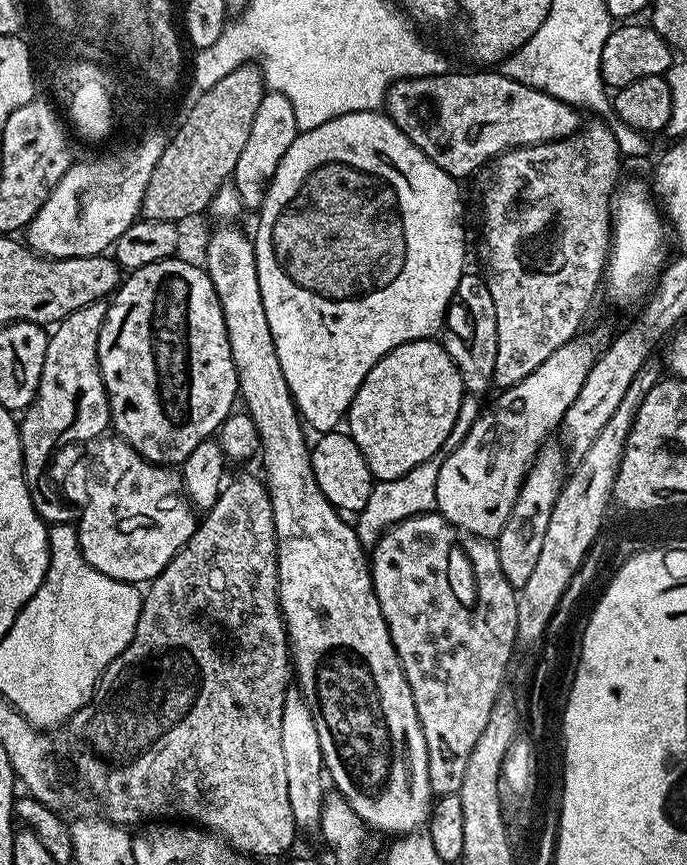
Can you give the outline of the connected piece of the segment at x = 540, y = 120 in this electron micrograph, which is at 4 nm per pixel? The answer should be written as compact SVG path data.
M449 70L443 76L423 76L422 78L414 78L413 80L397 80L388 88L385 96L384 112L391 120L403 128L404 133L410 139L416 142L416 145L426 153L429 158L435 162L439 168L446 170L446 174L450 174L454 178L461 178L460 176L468 176L471 172L476 172L484 163L495 161L496 157L501 152L507 152L510 148L528 148L532 144L549 144L551 140L565 140L568 136L575 136L577 132L581 131L582 123L580 124L581 114L577 109L558 98L544 93L540 89L531 88L524 85L522 82L512 81L508 77L504 77L498 70L476 70L480 72L455 72Z

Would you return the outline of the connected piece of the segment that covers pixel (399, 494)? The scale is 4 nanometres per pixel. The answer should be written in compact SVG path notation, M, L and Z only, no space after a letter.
M466 394L462 398L458 418L454 418L454 426L450 429L450 434L446 434L446 442L442 442L439 454L431 456L426 462L422 462L418 466L414 466L414 470L402 474L402 478L373 483L372 493L366 506L354 520L356 537L359 538L361 544L365 546L375 545L381 534L388 531L391 525L397 524L398 521L404 520L408 516L417 516L420 512L431 512L436 508L438 470L442 466L444 457L454 454L454 450L458 450L462 438L466 438L466 434L470 434L470 426L474 426L474 422L482 411L480 400L481 397L476 394Z

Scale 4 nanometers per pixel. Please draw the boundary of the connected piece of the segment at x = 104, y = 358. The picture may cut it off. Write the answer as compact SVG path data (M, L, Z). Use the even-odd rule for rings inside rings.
M177 258L150 262L116 289L98 338L98 362L115 435L152 464L183 465L198 442L215 437L238 400L236 367L218 294L207 271Z

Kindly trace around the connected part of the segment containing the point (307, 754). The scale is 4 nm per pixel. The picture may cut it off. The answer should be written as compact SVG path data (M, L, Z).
M296 686L284 690L282 755L286 758L286 787L290 789L290 810L294 810L297 829L315 829L320 823L320 811L326 795L326 769L322 742L318 742L318 726L314 726L314 714L310 714L308 703Z

